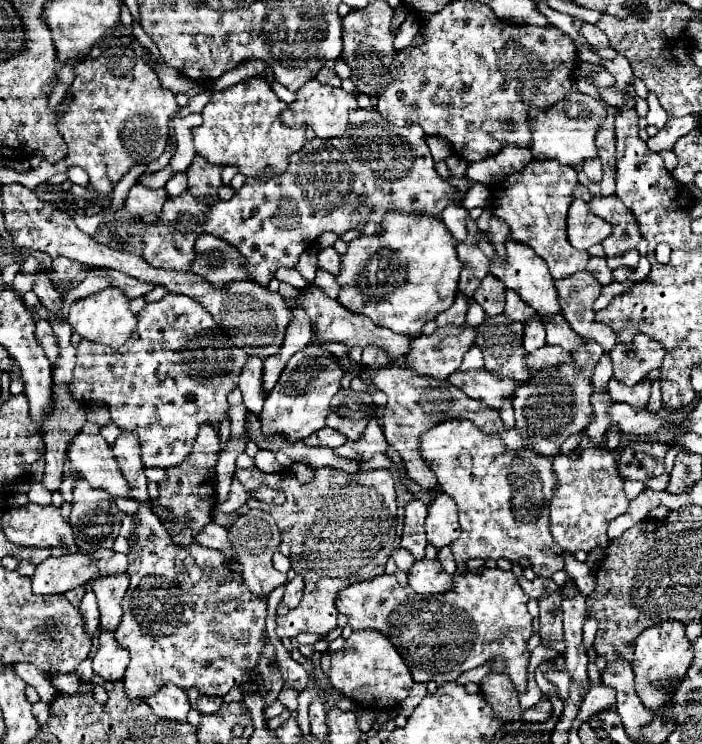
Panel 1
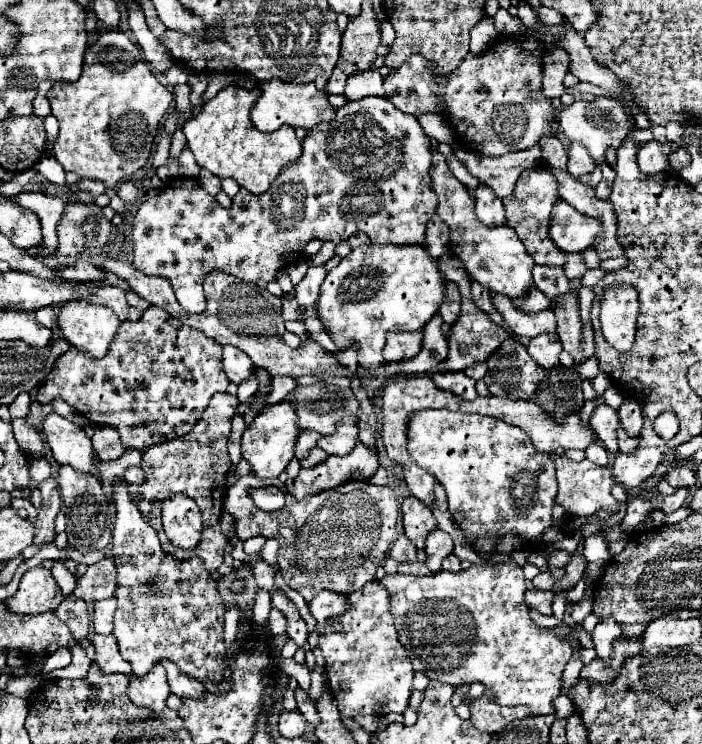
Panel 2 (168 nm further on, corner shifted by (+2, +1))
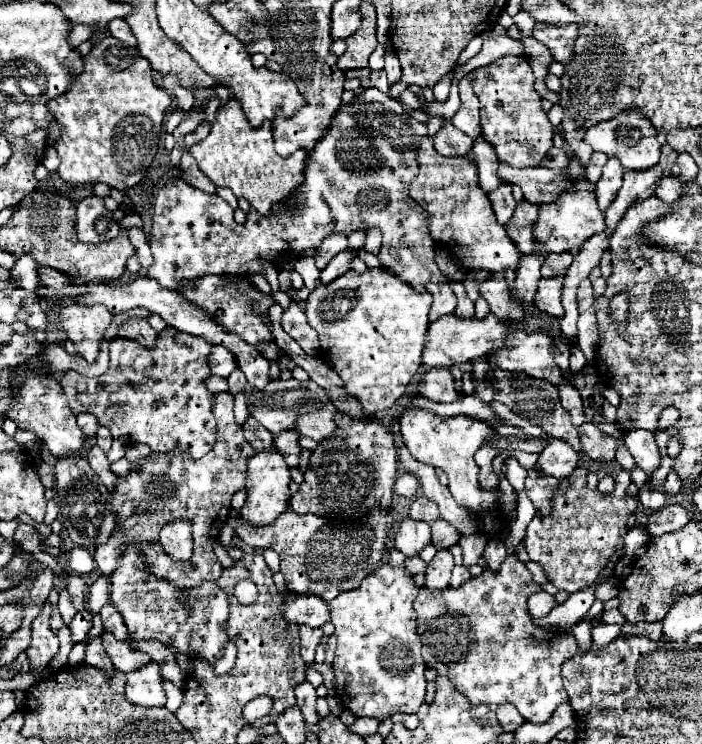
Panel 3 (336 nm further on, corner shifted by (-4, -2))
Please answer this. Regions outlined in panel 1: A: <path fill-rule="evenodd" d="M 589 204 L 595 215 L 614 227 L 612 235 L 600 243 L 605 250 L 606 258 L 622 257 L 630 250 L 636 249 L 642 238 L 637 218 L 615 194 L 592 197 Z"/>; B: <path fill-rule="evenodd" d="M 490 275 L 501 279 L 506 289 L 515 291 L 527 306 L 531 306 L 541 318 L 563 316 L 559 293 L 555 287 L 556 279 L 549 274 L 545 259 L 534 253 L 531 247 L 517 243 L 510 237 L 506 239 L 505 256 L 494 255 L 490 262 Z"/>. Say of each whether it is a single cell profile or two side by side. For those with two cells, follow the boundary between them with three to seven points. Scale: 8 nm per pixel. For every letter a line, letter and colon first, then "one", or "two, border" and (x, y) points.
A: one
B: one

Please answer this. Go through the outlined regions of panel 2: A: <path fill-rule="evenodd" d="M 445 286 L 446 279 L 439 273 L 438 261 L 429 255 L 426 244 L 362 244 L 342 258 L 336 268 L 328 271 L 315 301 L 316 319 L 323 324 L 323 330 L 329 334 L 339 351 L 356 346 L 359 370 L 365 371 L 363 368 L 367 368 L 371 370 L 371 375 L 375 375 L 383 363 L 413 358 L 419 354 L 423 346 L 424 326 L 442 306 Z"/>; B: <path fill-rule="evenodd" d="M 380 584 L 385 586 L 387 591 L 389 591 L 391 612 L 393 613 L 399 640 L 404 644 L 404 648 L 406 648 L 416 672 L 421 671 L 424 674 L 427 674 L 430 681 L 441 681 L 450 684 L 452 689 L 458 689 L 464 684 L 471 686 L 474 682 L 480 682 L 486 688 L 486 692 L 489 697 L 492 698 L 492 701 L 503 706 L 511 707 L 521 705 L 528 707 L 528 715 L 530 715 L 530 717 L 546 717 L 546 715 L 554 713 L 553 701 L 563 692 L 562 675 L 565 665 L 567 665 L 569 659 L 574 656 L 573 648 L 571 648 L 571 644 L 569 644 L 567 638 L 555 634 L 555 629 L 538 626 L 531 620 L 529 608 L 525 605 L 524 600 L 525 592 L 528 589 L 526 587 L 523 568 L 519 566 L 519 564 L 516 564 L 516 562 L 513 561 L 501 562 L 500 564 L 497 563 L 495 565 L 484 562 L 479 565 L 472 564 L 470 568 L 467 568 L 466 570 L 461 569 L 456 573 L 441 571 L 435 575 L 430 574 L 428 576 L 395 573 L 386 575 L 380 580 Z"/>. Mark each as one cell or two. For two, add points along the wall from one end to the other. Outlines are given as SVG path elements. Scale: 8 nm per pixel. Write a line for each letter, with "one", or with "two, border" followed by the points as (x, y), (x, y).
A: two, border (422, 331), (389, 332), (386, 335), (385, 345), (382, 349), (382, 357), (386, 361)
B: one

